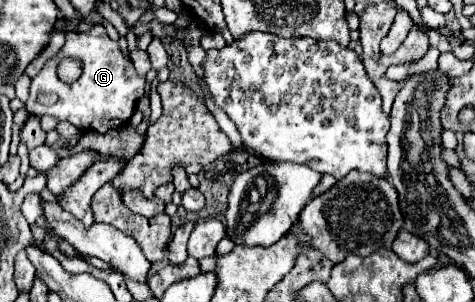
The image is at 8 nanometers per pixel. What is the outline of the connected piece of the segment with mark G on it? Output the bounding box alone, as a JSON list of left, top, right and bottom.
[26,24,144,132]

